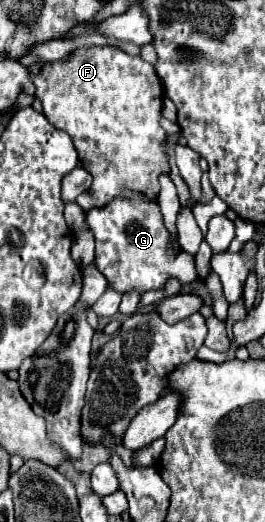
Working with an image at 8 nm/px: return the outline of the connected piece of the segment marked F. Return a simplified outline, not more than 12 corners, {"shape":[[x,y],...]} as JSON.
{"shape":[[84,47],[36,76],[104,206],[170,166],[152,64]]}

